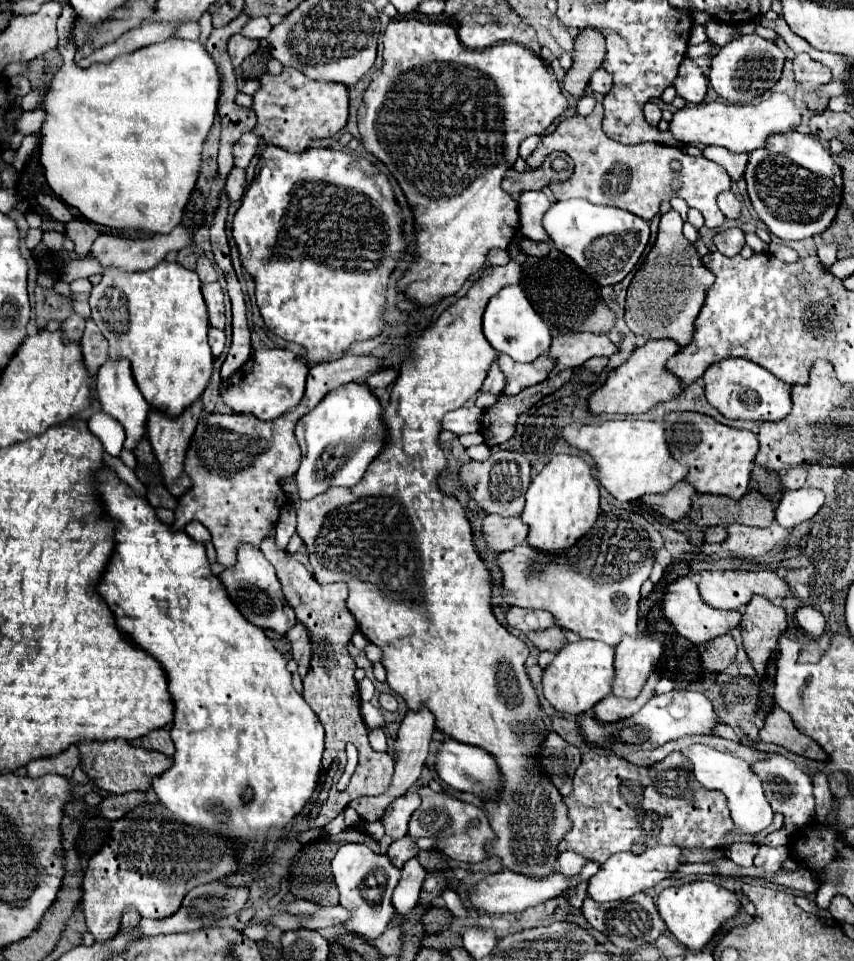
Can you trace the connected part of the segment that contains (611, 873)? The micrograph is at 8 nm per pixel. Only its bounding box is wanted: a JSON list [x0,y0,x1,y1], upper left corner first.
[588,845,682,903]

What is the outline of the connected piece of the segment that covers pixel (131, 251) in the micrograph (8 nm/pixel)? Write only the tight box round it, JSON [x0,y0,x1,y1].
[92,225,192,271]

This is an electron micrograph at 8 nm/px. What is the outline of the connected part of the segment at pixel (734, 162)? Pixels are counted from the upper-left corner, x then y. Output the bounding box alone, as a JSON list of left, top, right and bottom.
[702,146,749,181]

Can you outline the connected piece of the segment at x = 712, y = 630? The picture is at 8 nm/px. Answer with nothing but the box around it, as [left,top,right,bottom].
[664,577,742,643]

